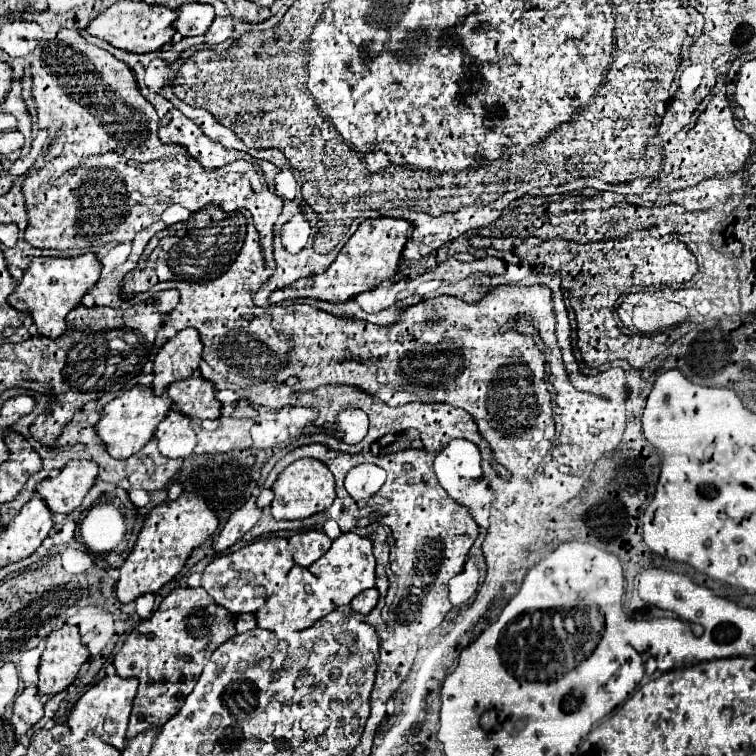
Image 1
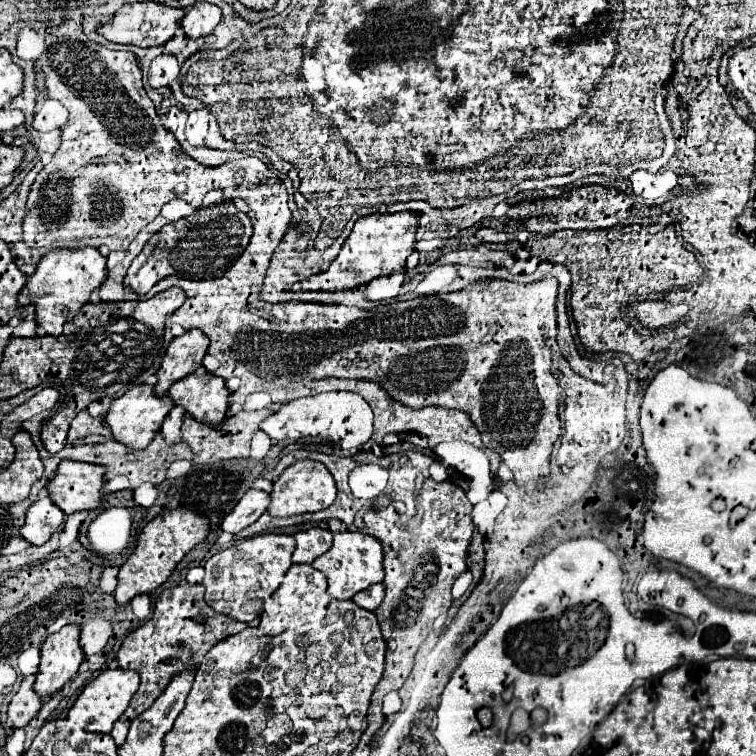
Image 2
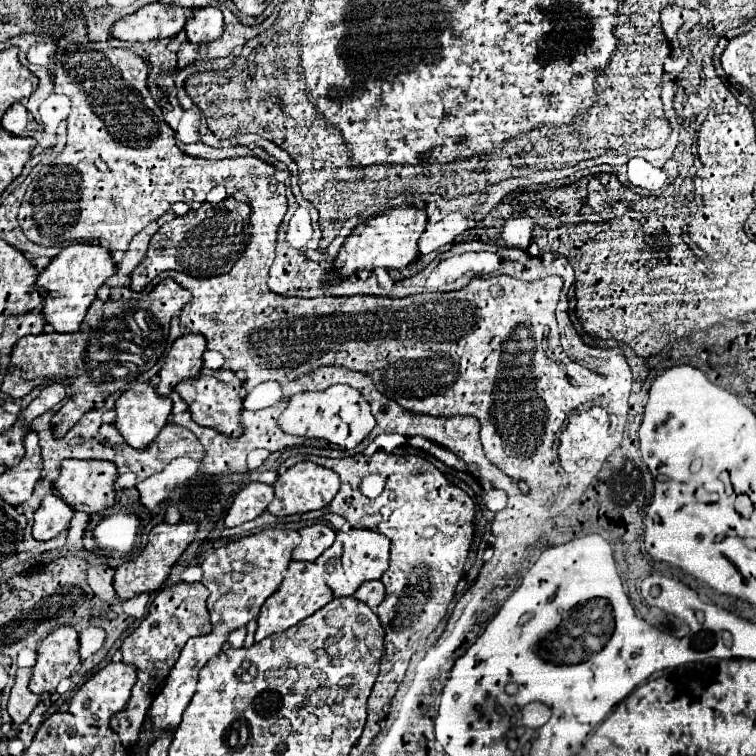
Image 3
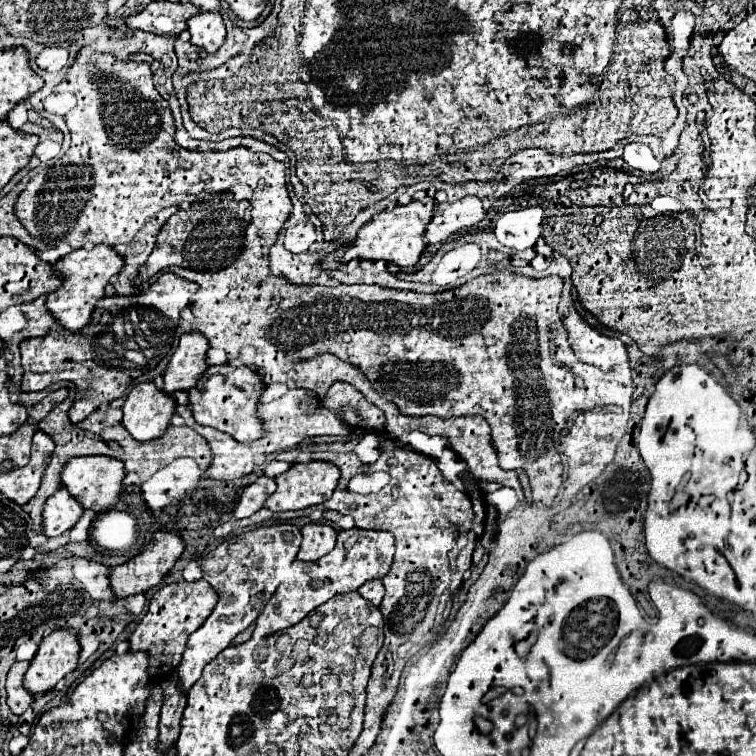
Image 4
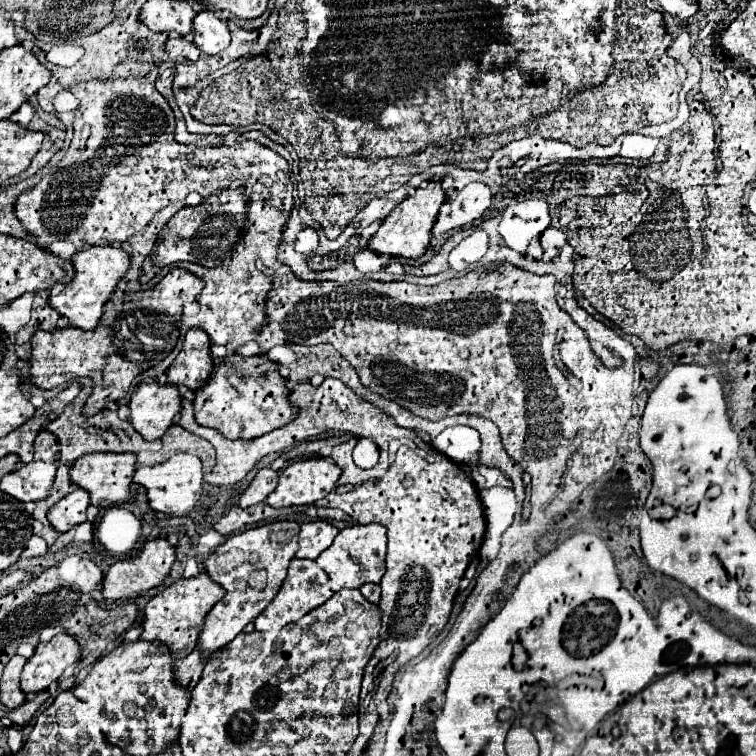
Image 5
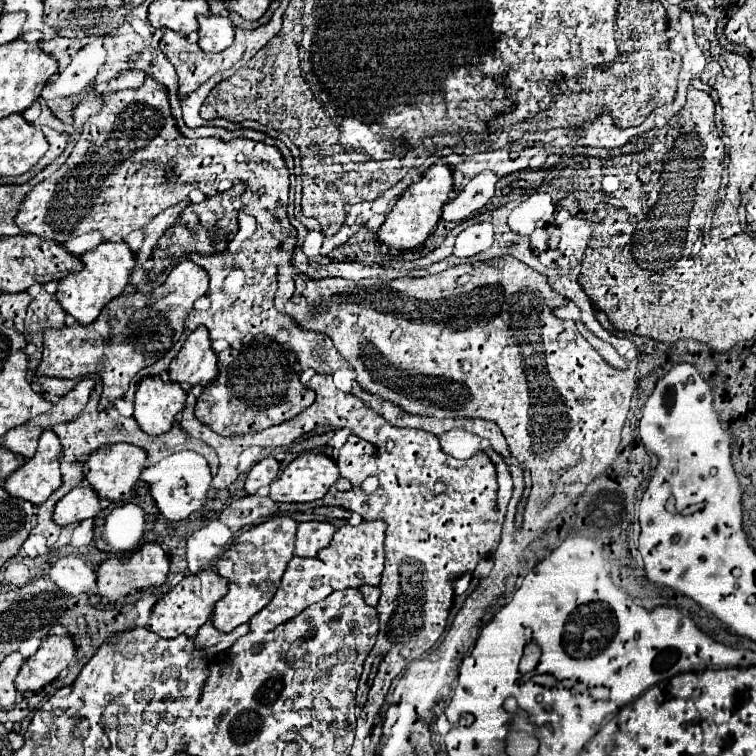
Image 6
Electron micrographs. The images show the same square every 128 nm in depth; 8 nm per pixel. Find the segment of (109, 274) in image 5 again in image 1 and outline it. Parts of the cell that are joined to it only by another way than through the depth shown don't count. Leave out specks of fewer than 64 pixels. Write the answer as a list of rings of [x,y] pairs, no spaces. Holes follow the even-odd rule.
[[[88,252],[76,258],[36,258],[24,272],[24,278],[16,286],[14,294],[8,298],[8,302],[16,310],[26,310],[32,314],[32,320],[40,332],[40,336],[58,338],[66,332],[66,314],[76,308],[82,300],[82,296],[98,282],[102,272],[102,264],[98,262],[96,254]]]

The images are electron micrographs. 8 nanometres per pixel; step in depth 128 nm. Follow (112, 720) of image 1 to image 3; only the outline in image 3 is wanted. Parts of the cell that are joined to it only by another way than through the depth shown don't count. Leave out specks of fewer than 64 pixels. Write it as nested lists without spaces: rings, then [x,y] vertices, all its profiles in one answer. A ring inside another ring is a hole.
[[[110,662],[92,678],[78,688],[74,698],[69,702],[69,708],[66,712],[72,712],[72,724],[82,726],[110,726],[110,719],[114,714],[122,712],[130,700],[130,690],[136,682],[136,666],[124,664],[124,662]]]

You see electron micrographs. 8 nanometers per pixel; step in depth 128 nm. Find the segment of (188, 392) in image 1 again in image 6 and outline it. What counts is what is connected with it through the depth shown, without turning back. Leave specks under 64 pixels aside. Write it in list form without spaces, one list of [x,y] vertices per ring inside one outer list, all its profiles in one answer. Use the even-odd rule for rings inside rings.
[[[272,338],[246,344],[240,350],[228,348],[218,354],[218,378],[208,384],[198,402],[196,418],[220,436],[248,434],[282,424],[298,416],[314,402],[314,390],[300,382],[298,360],[292,350],[284,350]]]

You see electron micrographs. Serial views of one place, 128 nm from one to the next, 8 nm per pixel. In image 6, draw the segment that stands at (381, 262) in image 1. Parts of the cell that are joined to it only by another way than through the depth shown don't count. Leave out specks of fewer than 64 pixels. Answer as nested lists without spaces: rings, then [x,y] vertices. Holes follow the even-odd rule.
[[[438,158],[436,164],[432,164],[424,176],[410,184],[406,188],[406,192],[400,196],[400,200],[396,202],[396,206],[386,214],[384,224],[378,230],[378,240],[398,248],[398,250],[412,250],[424,244],[424,240],[434,232],[438,220],[440,220],[440,212],[442,206],[448,202],[450,192],[454,190],[454,182],[452,182],[452,168],[442,162],[444,158]]]

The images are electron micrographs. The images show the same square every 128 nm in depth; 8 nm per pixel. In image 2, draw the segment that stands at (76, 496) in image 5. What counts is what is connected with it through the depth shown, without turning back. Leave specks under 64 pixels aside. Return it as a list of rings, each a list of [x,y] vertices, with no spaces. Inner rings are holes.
[[[46,496],[34,502],[26,512],[26,524],[22,526],[22,536],[34,544],[42,546],[50,540],[50,536],[58,530],[58,526],[64,522],[64,512]]]

